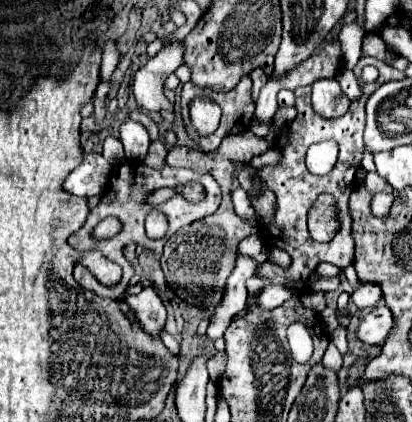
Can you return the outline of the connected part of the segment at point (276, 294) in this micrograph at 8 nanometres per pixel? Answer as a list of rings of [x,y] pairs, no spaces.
[[[267,285],[261,293],[261,297],[257,299],[257,305],[261,309],[275,309],[275,307],[283,305],[289,297],[291,297],[289,289],[281,287],[281,285]]]

